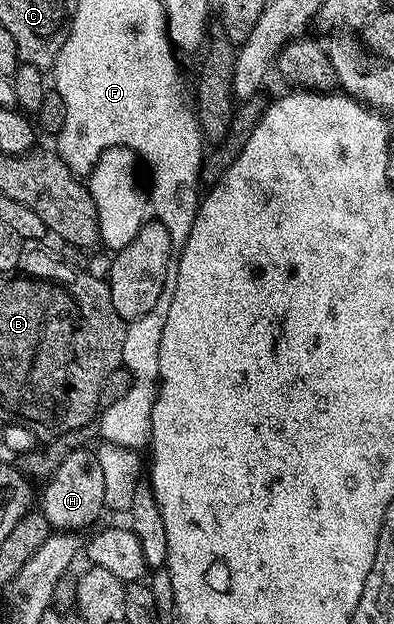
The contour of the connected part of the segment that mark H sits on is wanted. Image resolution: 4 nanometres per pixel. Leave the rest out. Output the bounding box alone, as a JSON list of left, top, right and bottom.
[40,448,104,531]

